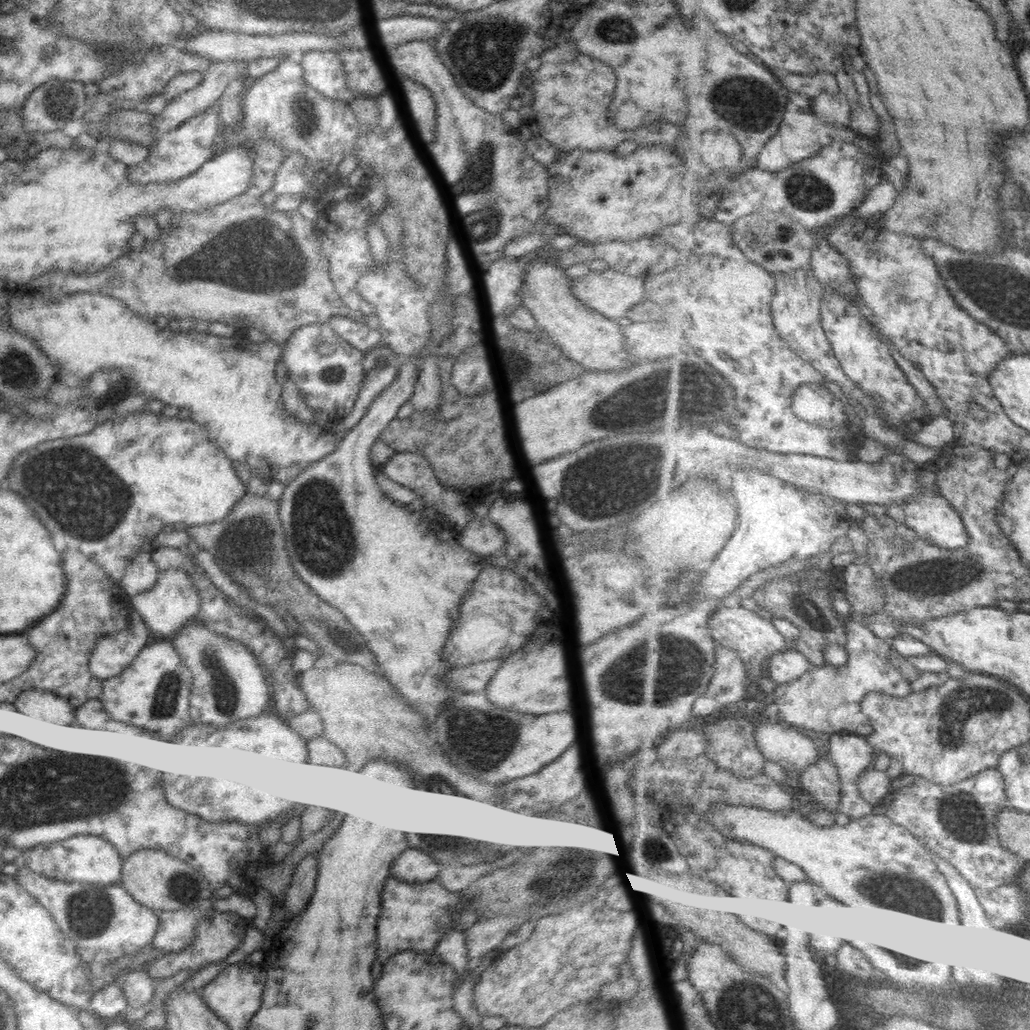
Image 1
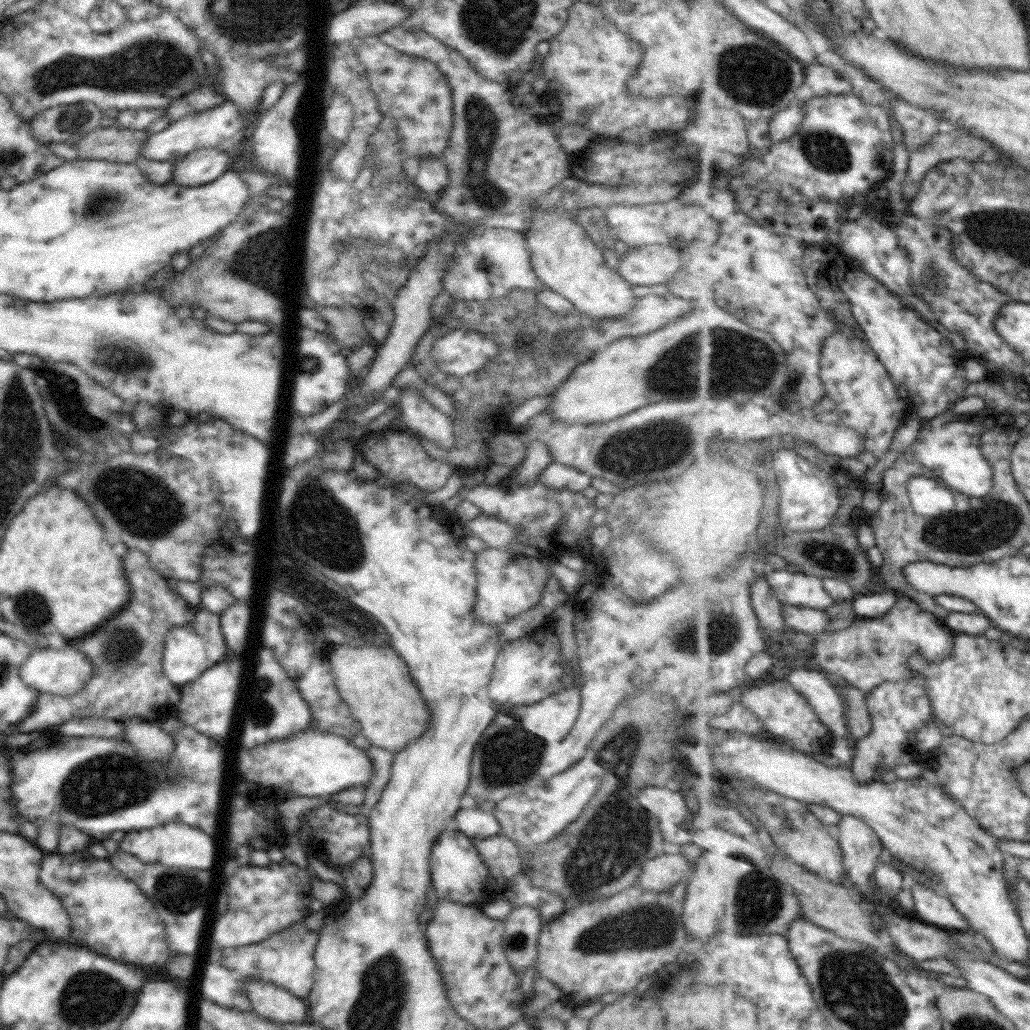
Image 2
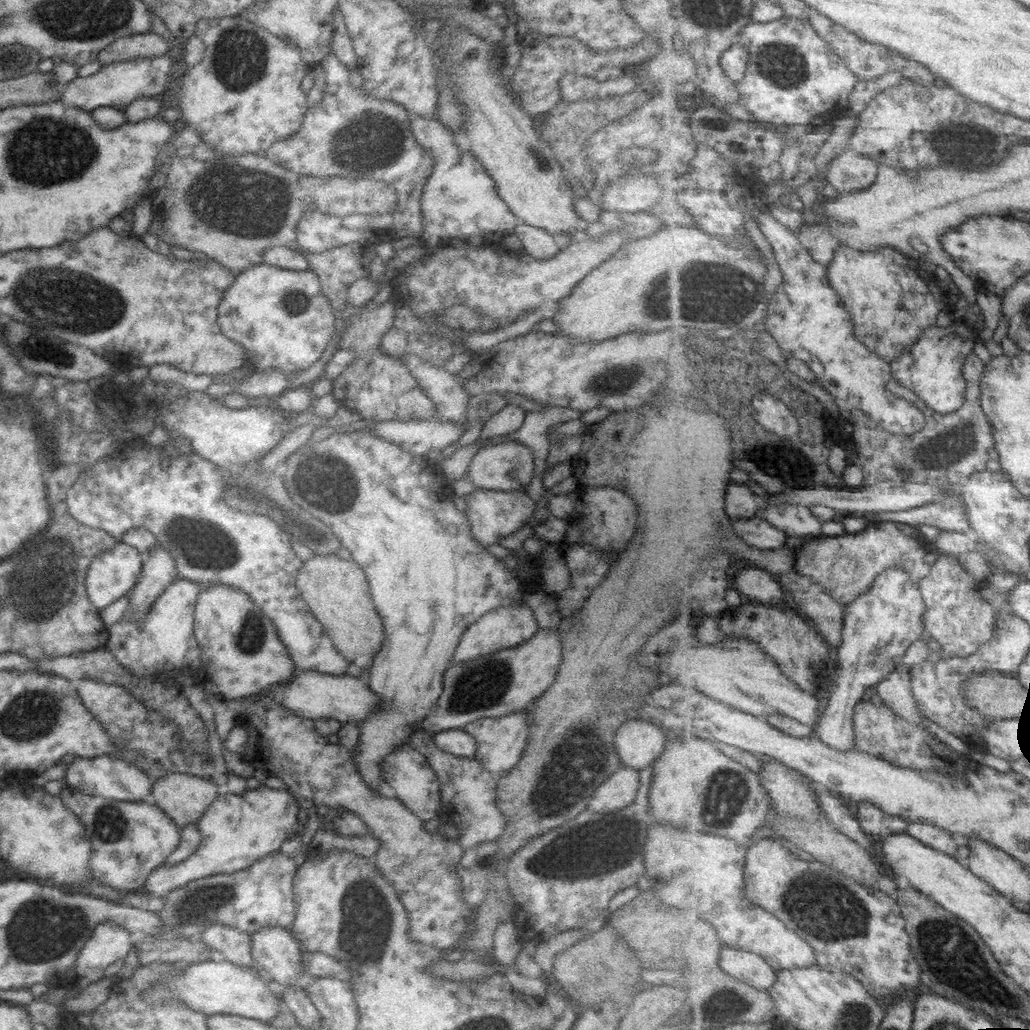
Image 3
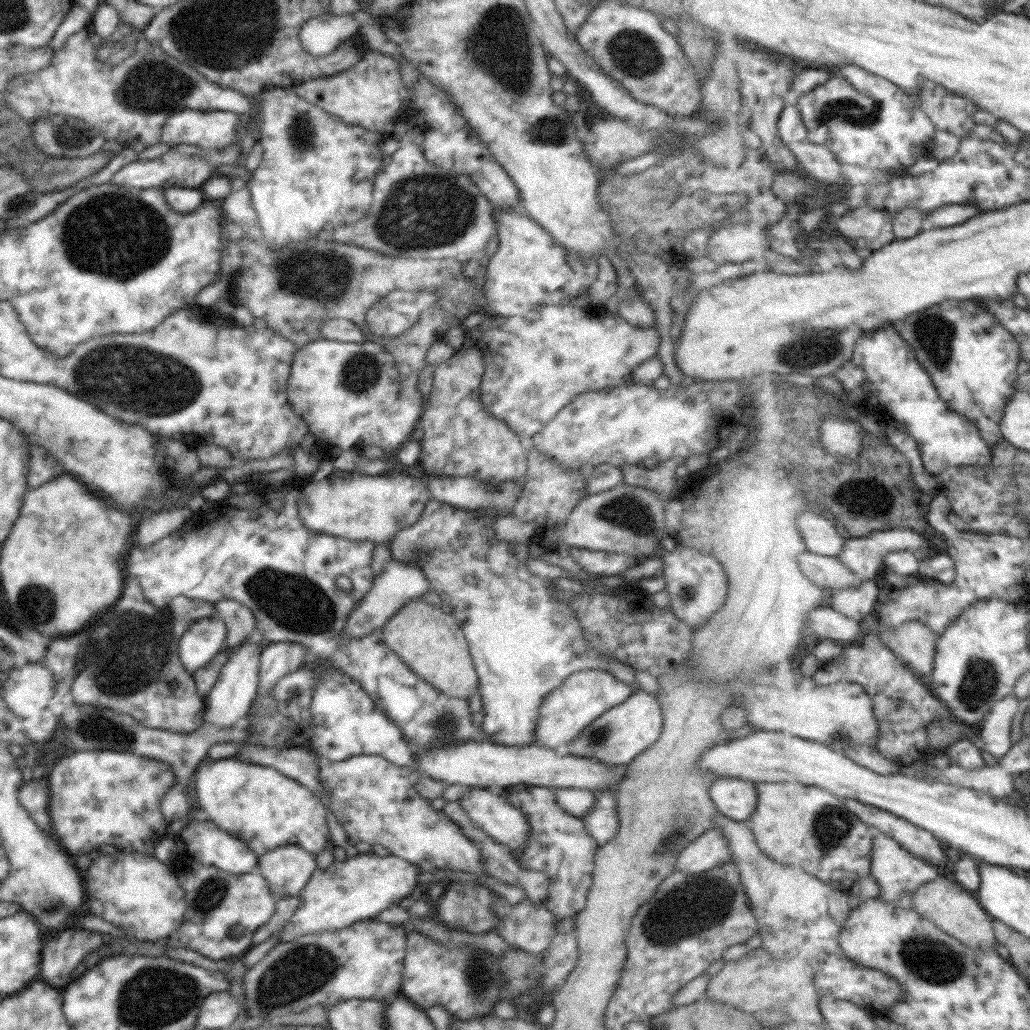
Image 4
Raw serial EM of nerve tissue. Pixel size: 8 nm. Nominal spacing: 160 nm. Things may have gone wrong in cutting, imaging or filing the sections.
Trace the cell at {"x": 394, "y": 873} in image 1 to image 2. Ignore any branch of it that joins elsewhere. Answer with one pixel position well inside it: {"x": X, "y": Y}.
{"x": 472, "y": 822}

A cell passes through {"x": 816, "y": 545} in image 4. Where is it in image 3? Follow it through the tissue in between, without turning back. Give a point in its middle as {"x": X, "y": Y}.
{"x": 741, "y": 505}

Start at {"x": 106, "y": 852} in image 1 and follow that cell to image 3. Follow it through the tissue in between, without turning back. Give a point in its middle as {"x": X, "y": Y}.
{"x": 109, "y": 778}

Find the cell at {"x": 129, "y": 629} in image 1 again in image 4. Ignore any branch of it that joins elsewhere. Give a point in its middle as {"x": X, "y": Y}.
{"x": 203, "y": 641}

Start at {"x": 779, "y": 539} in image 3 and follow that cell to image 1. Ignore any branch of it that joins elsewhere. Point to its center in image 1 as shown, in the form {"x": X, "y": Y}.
{"x": 788, "y": 666}

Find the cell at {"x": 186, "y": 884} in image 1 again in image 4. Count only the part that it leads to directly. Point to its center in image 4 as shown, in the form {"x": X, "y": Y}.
{"x": 286, "y": 871}

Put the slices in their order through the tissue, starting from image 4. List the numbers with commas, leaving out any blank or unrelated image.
4, 3, 2, 1

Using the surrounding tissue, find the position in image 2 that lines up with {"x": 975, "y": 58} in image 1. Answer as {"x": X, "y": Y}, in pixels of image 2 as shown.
{"x": 983, "y": 18}

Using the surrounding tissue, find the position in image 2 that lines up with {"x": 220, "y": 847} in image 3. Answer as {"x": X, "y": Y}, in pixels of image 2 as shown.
{"x": 238, "y": 917}

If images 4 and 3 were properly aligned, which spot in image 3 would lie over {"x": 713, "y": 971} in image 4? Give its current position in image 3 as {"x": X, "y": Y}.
{"x": 605, "y": 919}

